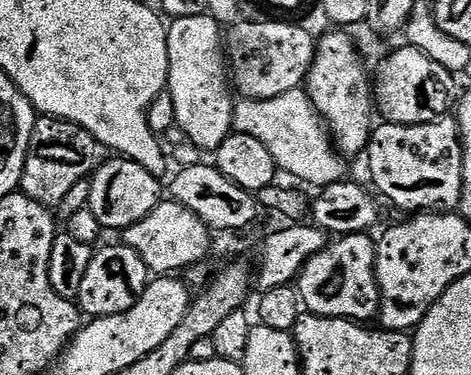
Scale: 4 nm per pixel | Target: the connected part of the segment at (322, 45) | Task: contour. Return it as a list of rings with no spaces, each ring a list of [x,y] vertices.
[[[332,32],[322,37],[316,43],[316,54],[313,55],[310,65],[306,70],[306,93],[309,101],[312,102],[316,113],[320,115],[321,122],[324,123],[330,141],[341,155],[360,154],[363,155],[368,149],[368,139],[374,129],[374,103],[373,91],[370,89],[369,71],[364,71],[364,62],[360,59],[360,54],[356,51],[356,46],[352,43],[351,33]]]

